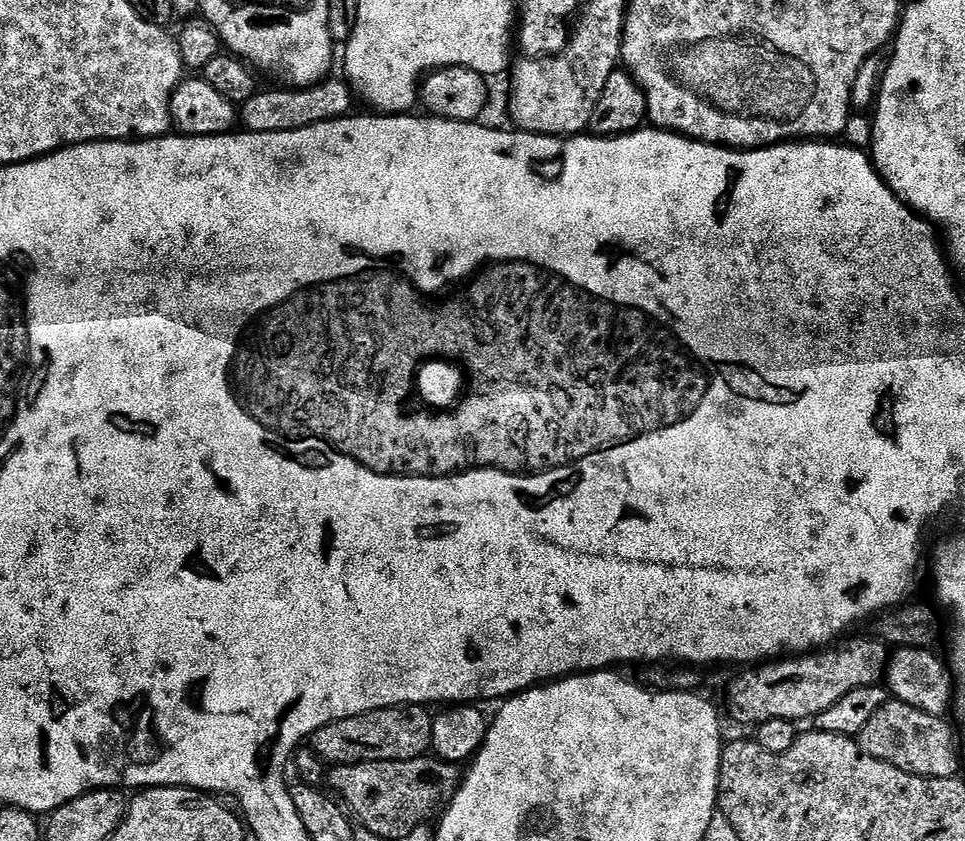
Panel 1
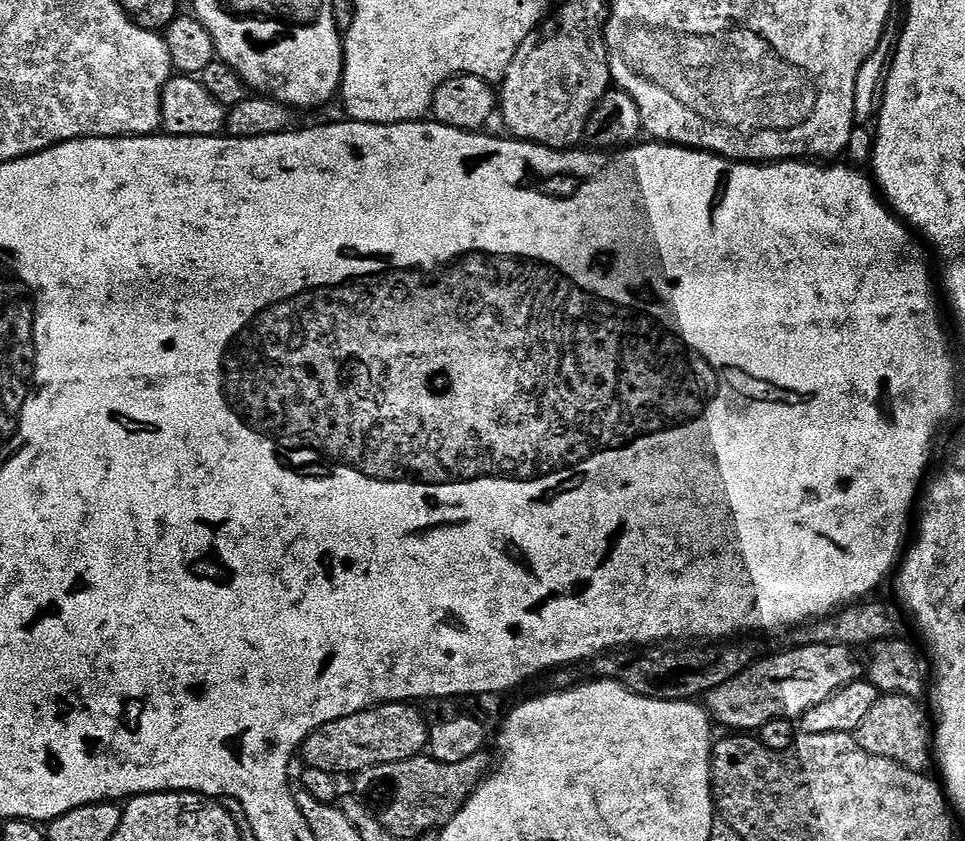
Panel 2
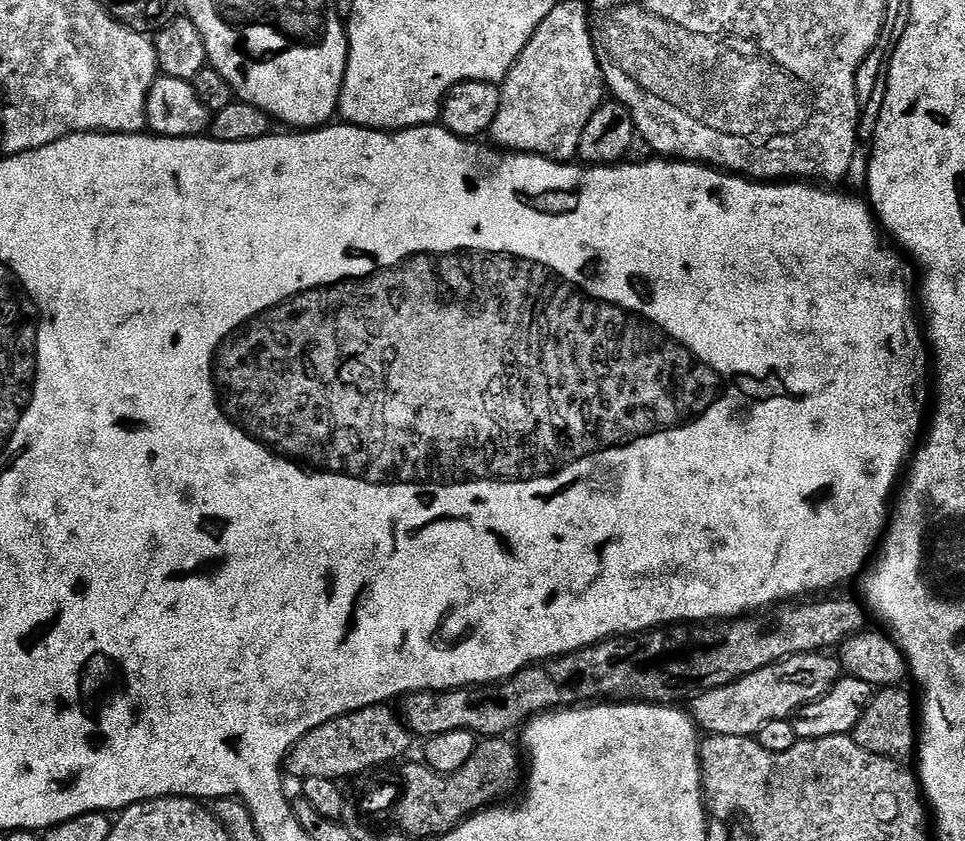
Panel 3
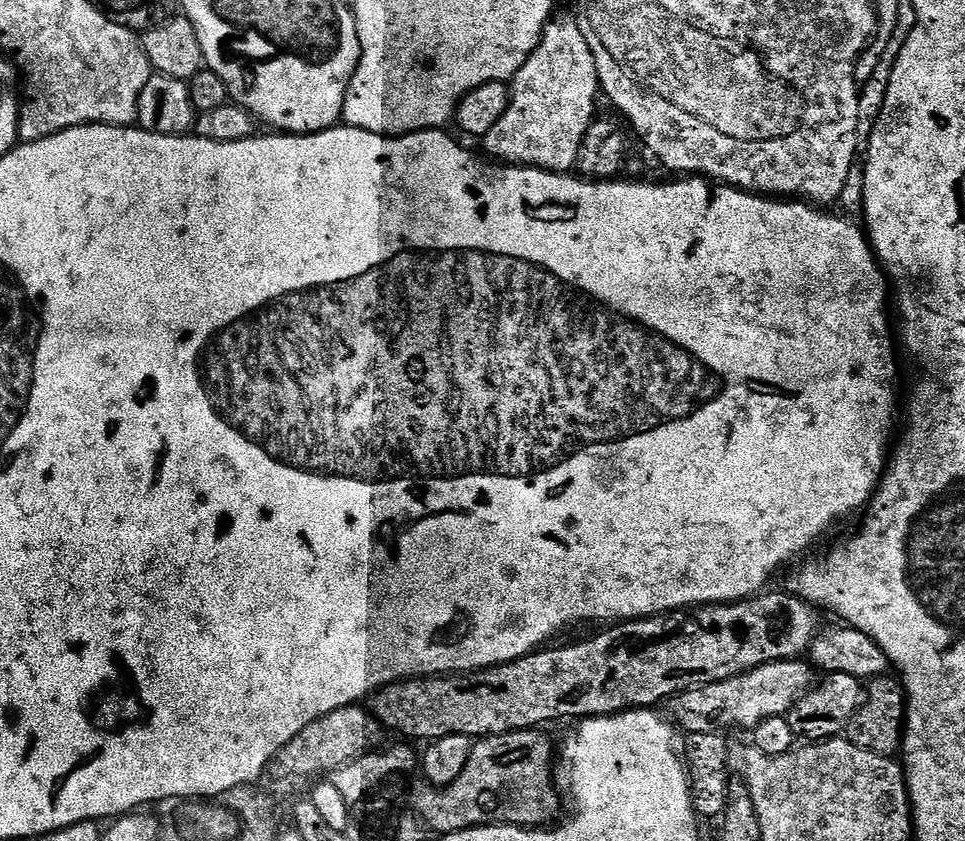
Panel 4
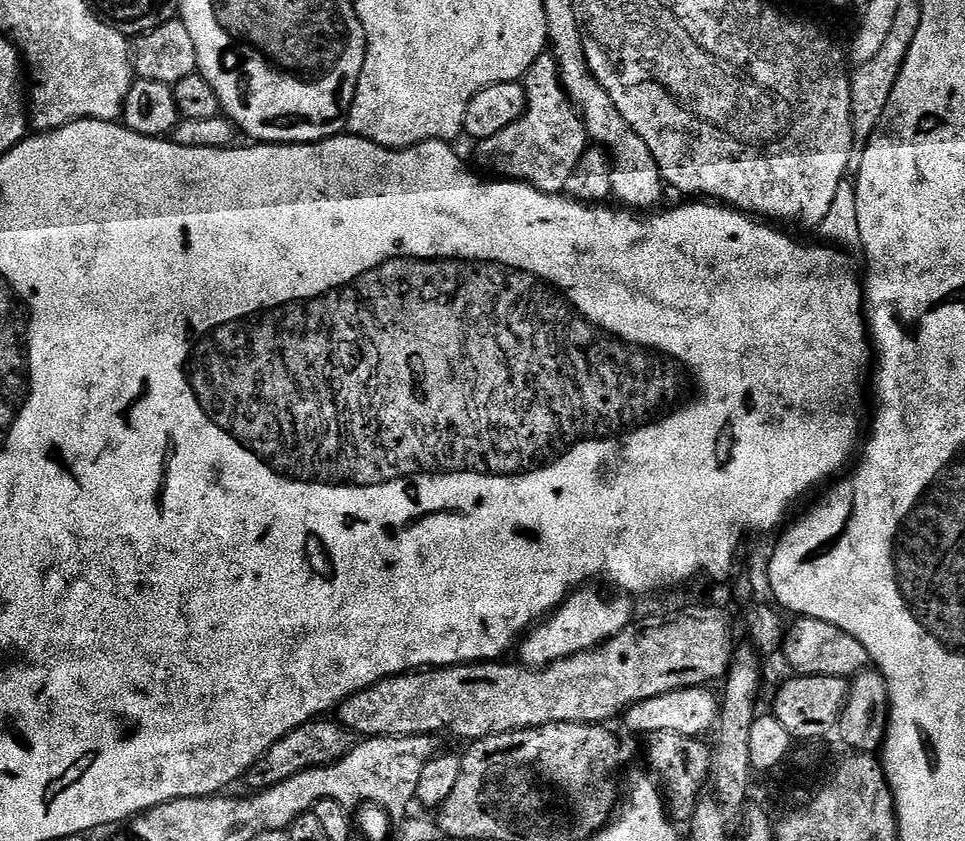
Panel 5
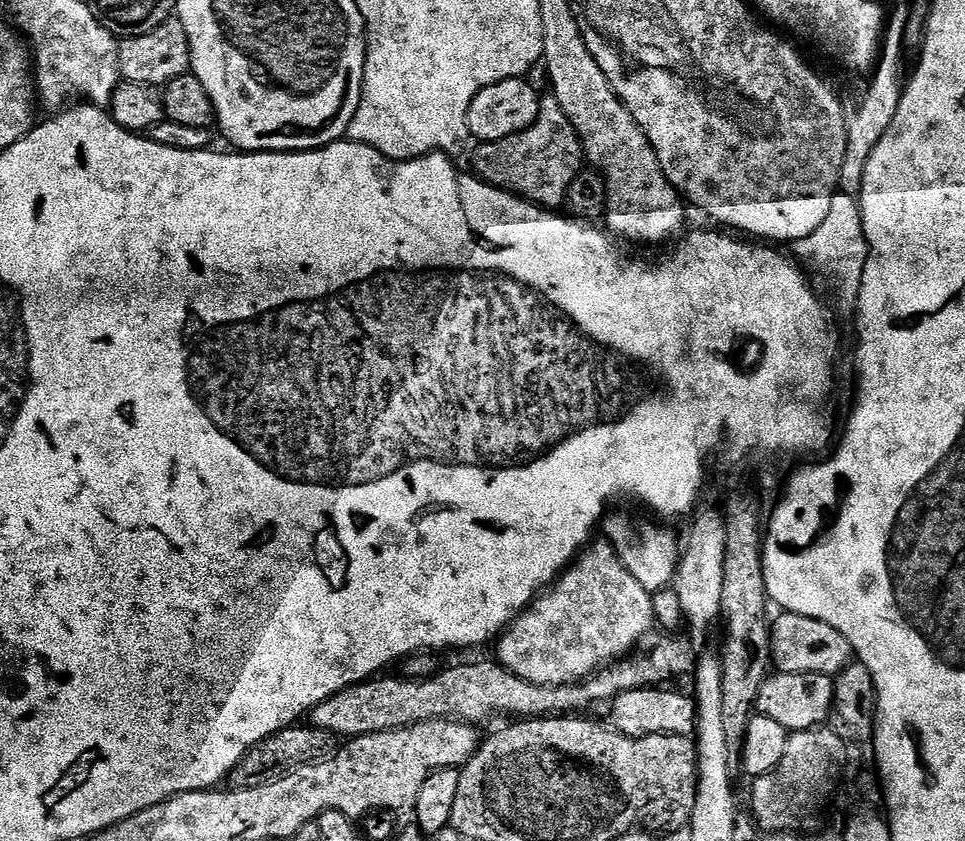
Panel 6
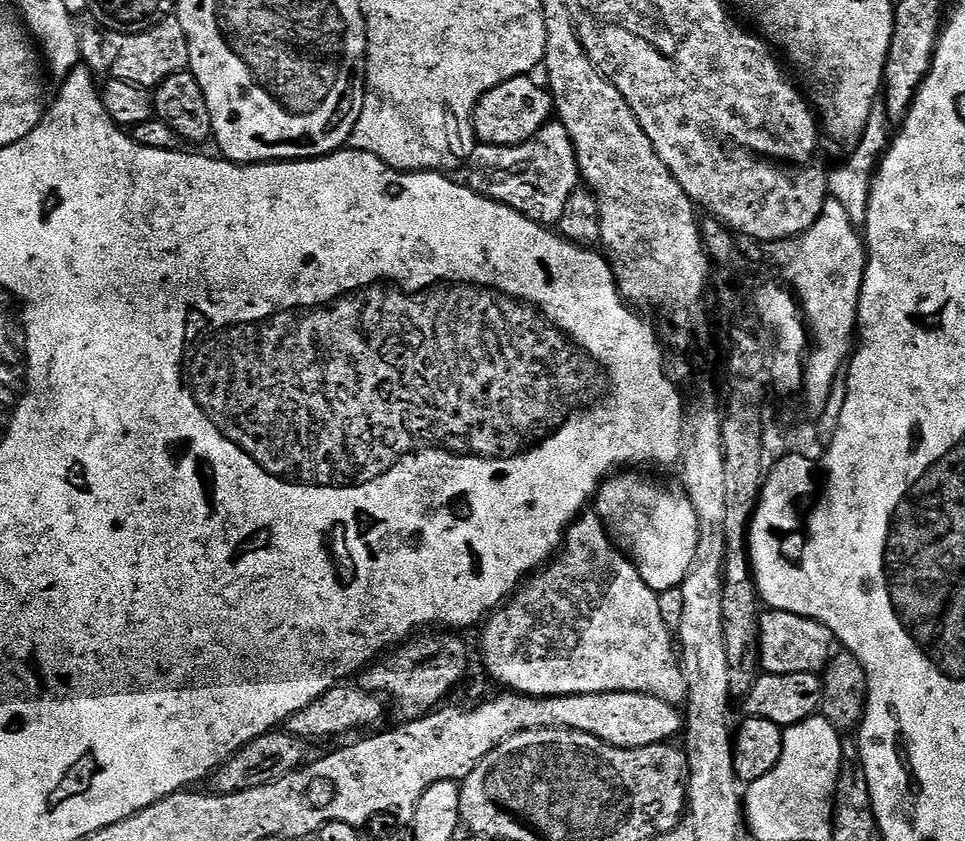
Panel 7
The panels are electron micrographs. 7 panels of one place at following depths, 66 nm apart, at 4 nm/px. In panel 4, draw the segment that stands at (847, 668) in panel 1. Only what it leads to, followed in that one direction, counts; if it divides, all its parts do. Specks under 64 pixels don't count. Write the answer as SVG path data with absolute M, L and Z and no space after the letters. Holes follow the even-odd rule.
M807 659L770 662L740 676L731 676L729 680L691 688L689 692L680 692L671 697L671 719L675 727L685 733L723 733L728 730L724 728L751 730L757 728L766 718L787 716L794 702L798 702L806 693L812 691L817 680L817 673Z

